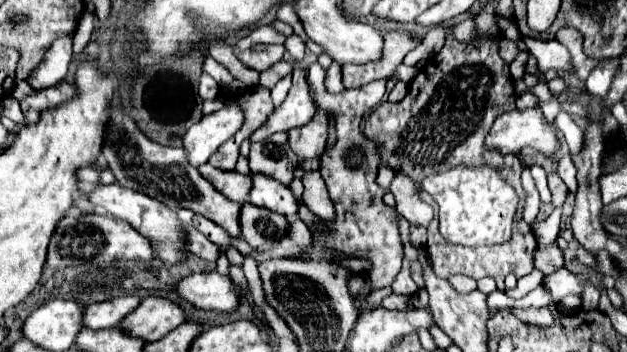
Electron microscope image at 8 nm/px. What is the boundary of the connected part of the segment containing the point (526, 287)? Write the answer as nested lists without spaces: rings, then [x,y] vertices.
[[[535,268],[531,274],[519,278],[519,280],[517,280],[517,286],[515,286],[513,290],[507,290],[507,296],[511,296],[511,298],[523,298],[523,296],[527,296],[531,290],[535,290],[537,286],[541,286],[541,282],[543,282],[543,274]]]

